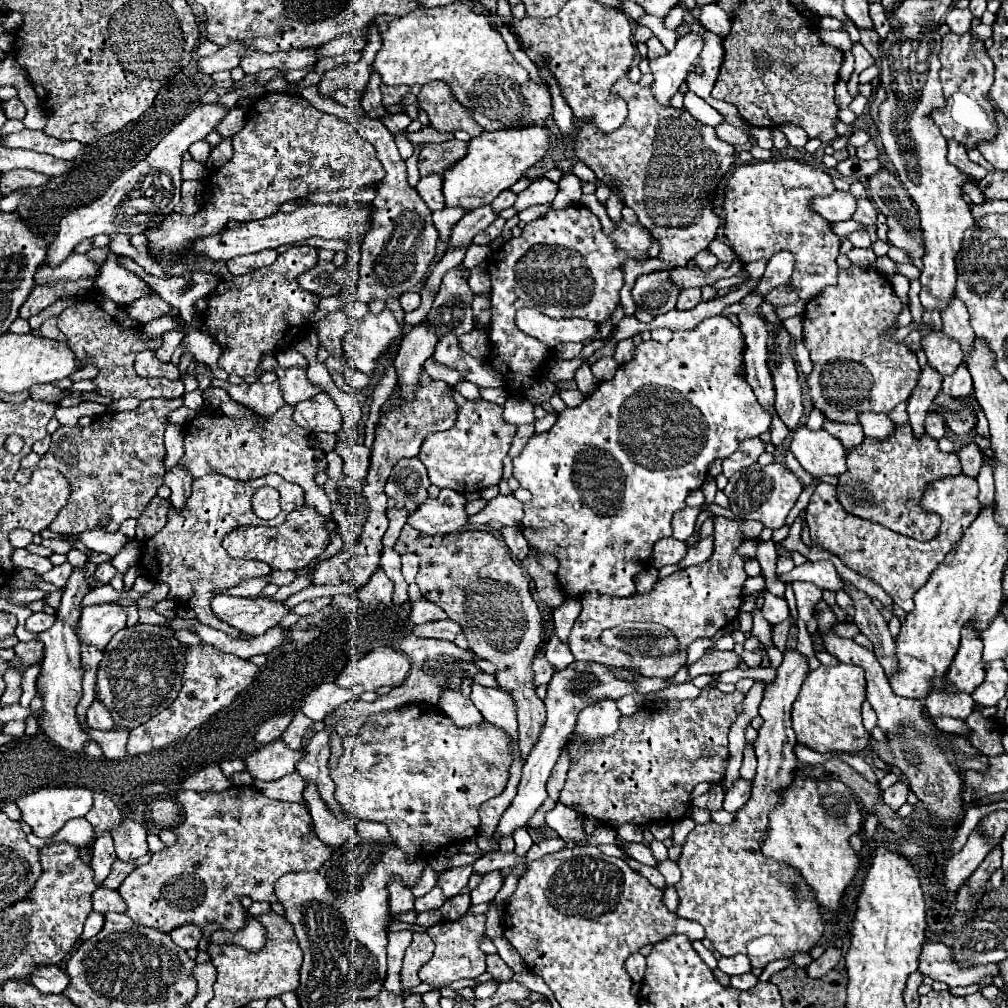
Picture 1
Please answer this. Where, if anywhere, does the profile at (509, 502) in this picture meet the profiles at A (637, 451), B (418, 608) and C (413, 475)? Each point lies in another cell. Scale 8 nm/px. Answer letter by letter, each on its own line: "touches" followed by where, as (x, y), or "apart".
A: touches (522, 516)
B: apart
C: apart

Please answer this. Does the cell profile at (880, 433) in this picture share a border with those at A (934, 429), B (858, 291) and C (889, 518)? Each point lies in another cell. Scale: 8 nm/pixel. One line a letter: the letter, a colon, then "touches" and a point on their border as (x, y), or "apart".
A: apart
B: touches (870, 412)
C: touches (883, 439)

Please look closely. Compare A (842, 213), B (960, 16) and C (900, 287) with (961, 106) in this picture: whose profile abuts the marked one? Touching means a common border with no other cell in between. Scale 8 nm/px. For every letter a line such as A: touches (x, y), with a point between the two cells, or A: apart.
A: apart
B: touches (959, 33)
C: apart

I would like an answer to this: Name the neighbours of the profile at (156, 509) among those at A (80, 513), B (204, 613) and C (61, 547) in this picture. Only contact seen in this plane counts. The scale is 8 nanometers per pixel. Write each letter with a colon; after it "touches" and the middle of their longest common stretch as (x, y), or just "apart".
A: touches (145, 507)
B: touches (162, 528)
C: apart

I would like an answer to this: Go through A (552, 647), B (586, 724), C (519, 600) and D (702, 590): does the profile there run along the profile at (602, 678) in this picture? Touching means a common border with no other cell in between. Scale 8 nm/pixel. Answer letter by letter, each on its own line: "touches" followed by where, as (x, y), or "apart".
A: touches (564, 667)
B: touches (586, 707)
C: touches (539, 731)
D: touches (596, 661)

